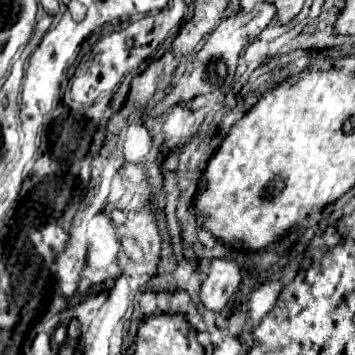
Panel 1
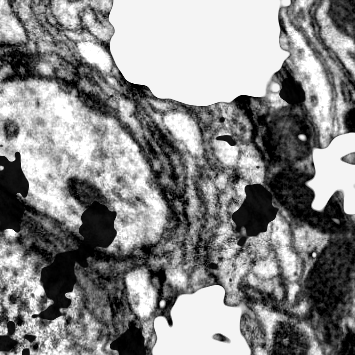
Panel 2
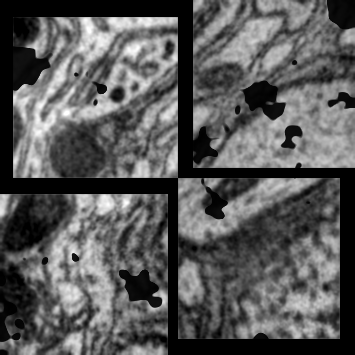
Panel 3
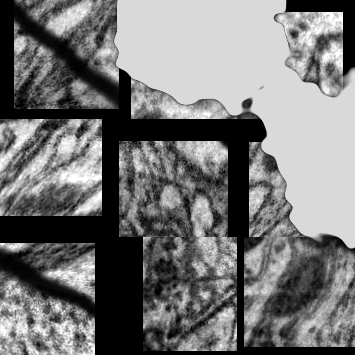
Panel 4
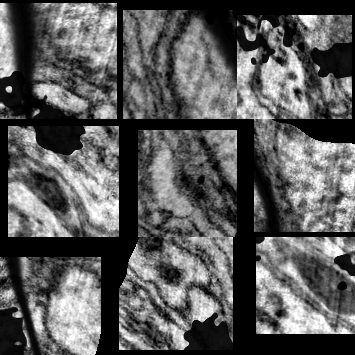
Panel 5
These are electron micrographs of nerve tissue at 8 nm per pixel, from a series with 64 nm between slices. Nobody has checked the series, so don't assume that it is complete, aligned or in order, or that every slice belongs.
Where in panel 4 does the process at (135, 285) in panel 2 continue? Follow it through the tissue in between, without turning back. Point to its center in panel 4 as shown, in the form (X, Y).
(202, 218)

